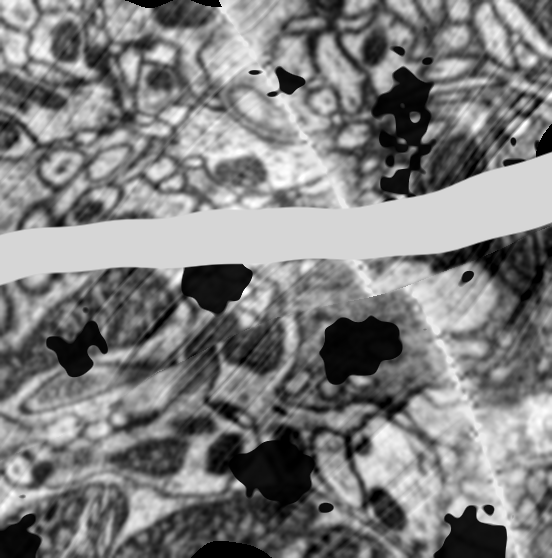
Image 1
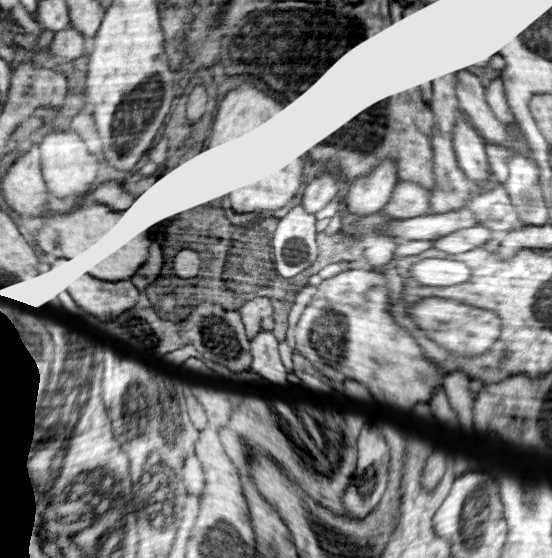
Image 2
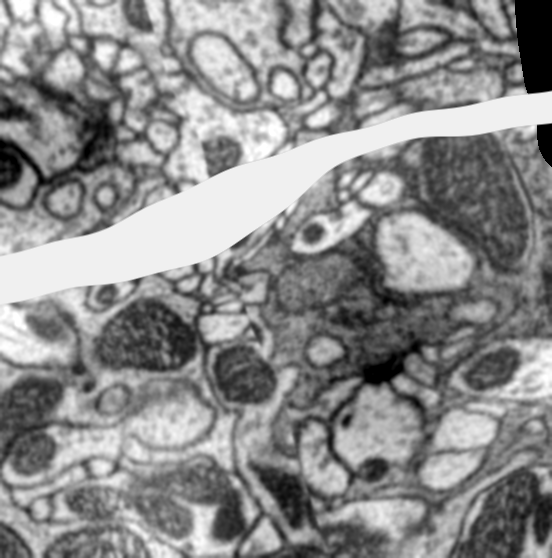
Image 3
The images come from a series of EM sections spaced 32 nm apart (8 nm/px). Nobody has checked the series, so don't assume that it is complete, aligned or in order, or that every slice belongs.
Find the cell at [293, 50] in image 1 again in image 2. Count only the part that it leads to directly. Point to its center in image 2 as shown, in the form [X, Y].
[540, 238]

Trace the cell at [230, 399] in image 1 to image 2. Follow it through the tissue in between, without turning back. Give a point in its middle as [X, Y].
[219, 334]

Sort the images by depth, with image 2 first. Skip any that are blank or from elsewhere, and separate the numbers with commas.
2, 3, 1

